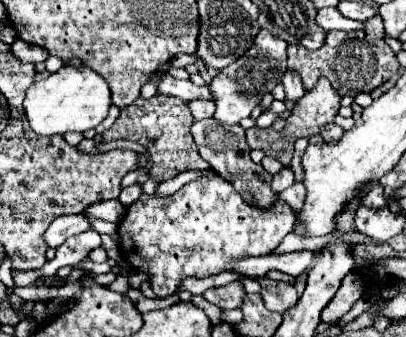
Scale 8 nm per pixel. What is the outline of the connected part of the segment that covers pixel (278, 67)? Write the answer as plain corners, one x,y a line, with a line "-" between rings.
262,29
254,45
244,53
242,59
230,63
226,69
218,71
218,75
212,79
210,93
214,93
214,103
216,103
216,113
214,117
222,123
238,125
240,119
250,117
252,109
262,101
266,93
274,89
274,85
280,83
282,73
286,71
286,41
280,37
274,37
270,31

